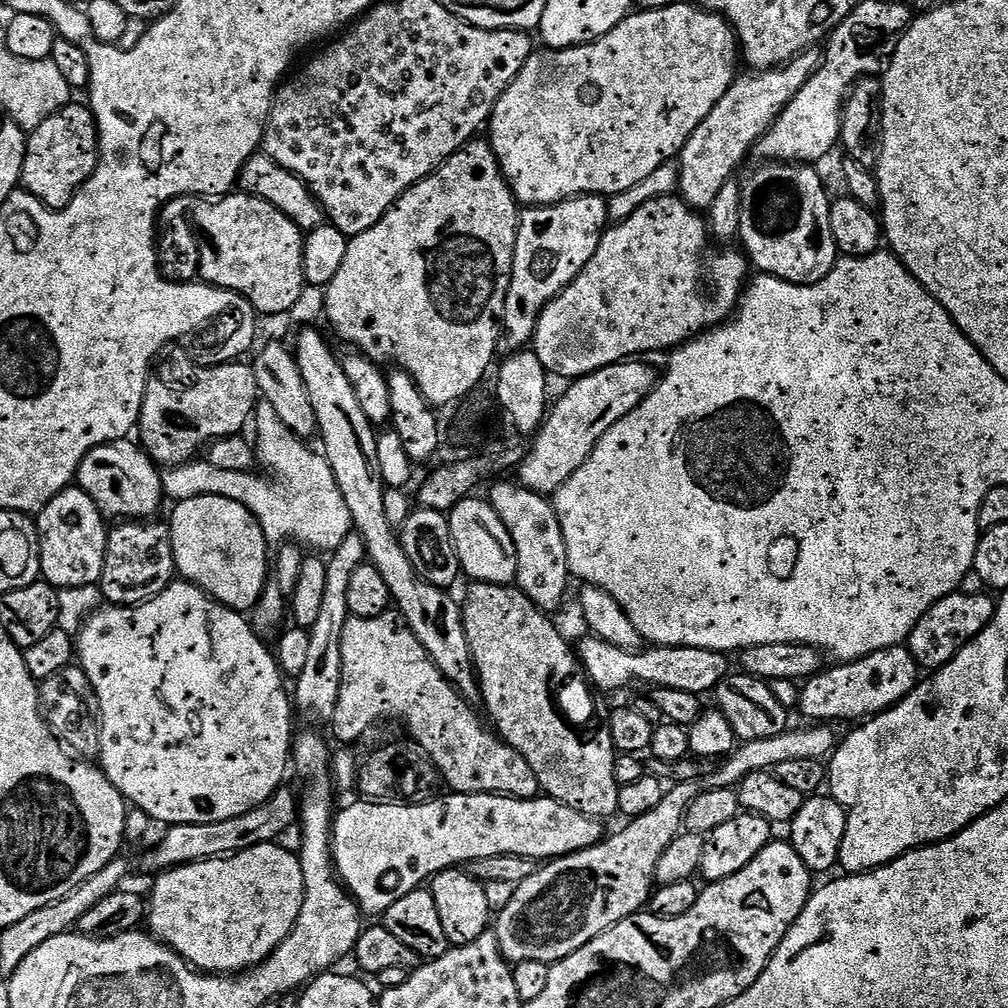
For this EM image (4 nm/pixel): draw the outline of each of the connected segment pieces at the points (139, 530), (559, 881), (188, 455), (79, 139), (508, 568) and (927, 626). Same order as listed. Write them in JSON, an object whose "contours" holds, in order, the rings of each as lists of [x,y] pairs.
{"contours":[[[[120,522],[108,533],[104,569],[100,575],[100,593],[112,606],[135,606],[153,600],[177,579],[172,529],[167,523]]],[[[710,775],[694,782],[673,783],[665,791],[662,802],[658,802],[658,806],[654,806],[650,814],[631,817],[621,832],[601,839],[600,843],[586,850],[571,852],[569,856],[558,856],[541,863],[536,872],[530,874],[530,878],[515,885],[511,889],[512,897],[509,898],[508,905],[501,912],[499,909],[494,920],[496,941],[500,953],[509,965],[546,962],[551,966],[586,946],[586,942],[598,938],[598,934],[602,934],[607,928],[612,928],[618,922],[630,918],[635,912],[641,911],[649,903],[662,850],[666,850],[666,846],[670,846],[670,842],[674,842],[674,838],[680,835],[684,827],[684,815],[694,798],[698,798],[698,794],[702,794],[706,789],[717,787],[716,779],[715,775]]],[[[161,355],[155,361],[155,374],[149,375],[140,411],[138,440],[157,465],[173,470],[195,461],[213,440],[243,433],[257,411],[260,387],[251,363],[213,364],[168,355]]],[[[69,102],[46,118],[27,137],[20,183],[23,191],[38,198],[47,208],[59,210],[68,205],[80,187],[94,174],[98,159],[96,116],[91,107]]],[[[474,499],[458,501],[448,516],[448,525],[452,531],[463,575],[473,576],[471,579],[481,584],[511,585],[518,570],[514,538],[510,538],[510,530],[506,530],[502,518],[498,518],[498,514],[487,499]]],[[[957,590],[942,598],[930,610],[926,610],[926,614],[916,623],[906,641],[908,651],[921,669],[935,670],[950,663],[966,645],[976,639],[976,635],[991,622],[996,613],[997,601],[991,600],[990,596],[962,594]]]]}

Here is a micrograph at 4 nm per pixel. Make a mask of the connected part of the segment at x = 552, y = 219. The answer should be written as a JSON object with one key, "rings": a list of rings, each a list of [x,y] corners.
{"rings":[[[575,196],[557,204],[528,206],[520,212],[520,229],[514,246],[512,277],[506,294],[499,351],[520,352],[533,343],[542,310],[563,292],[594,258],[609,227],[608,200],[602,196]]]}

